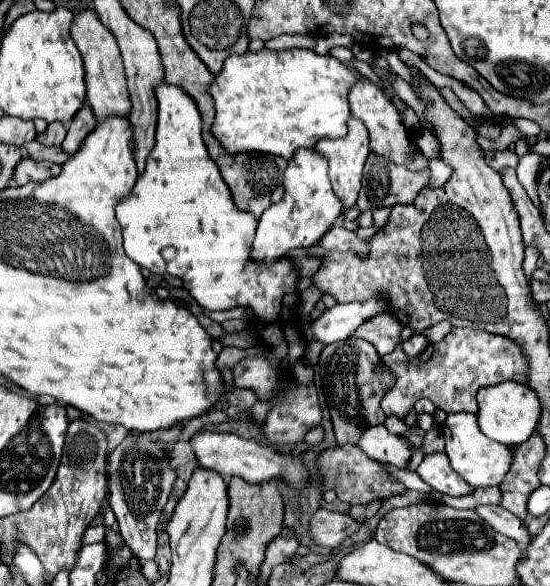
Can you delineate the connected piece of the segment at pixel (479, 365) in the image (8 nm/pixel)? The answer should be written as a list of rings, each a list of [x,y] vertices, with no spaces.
[[[453,327],[443,341],[427,345],[427,349],[413,359],[407,357],[401,347],[397,347],[391,355],[381,357],[381,361],[383,365],[389,365],[389,369],[397,377],[397,385],[385,393],[381,409],[385,411],[385,415],[397,415],[399,419],[405,419],[415,401],[423,397],[433,401],[433,405],[443,409],[445,413],[477,413],[475,395],[479,387],[507,381],[515,373],[527,373],[527,361],[517,343],[511,343],[511,339],[505,339],[501,335],[461,327]]]

